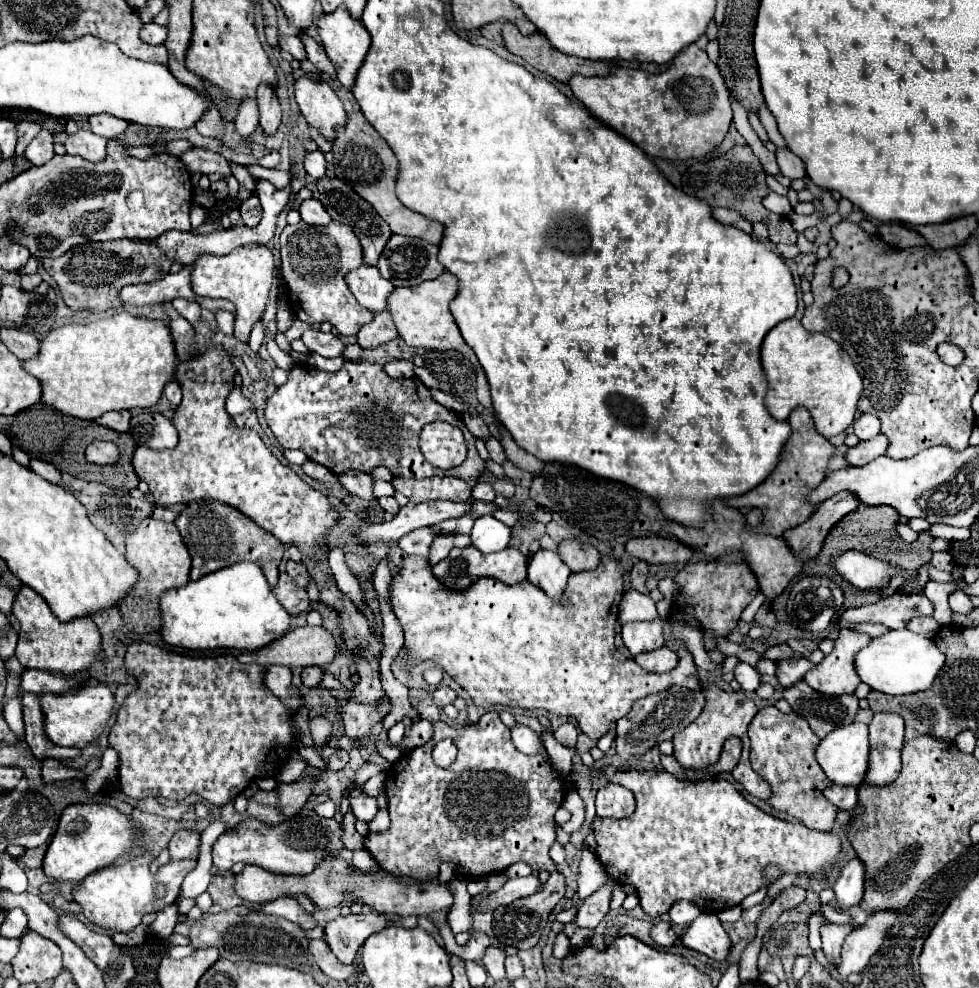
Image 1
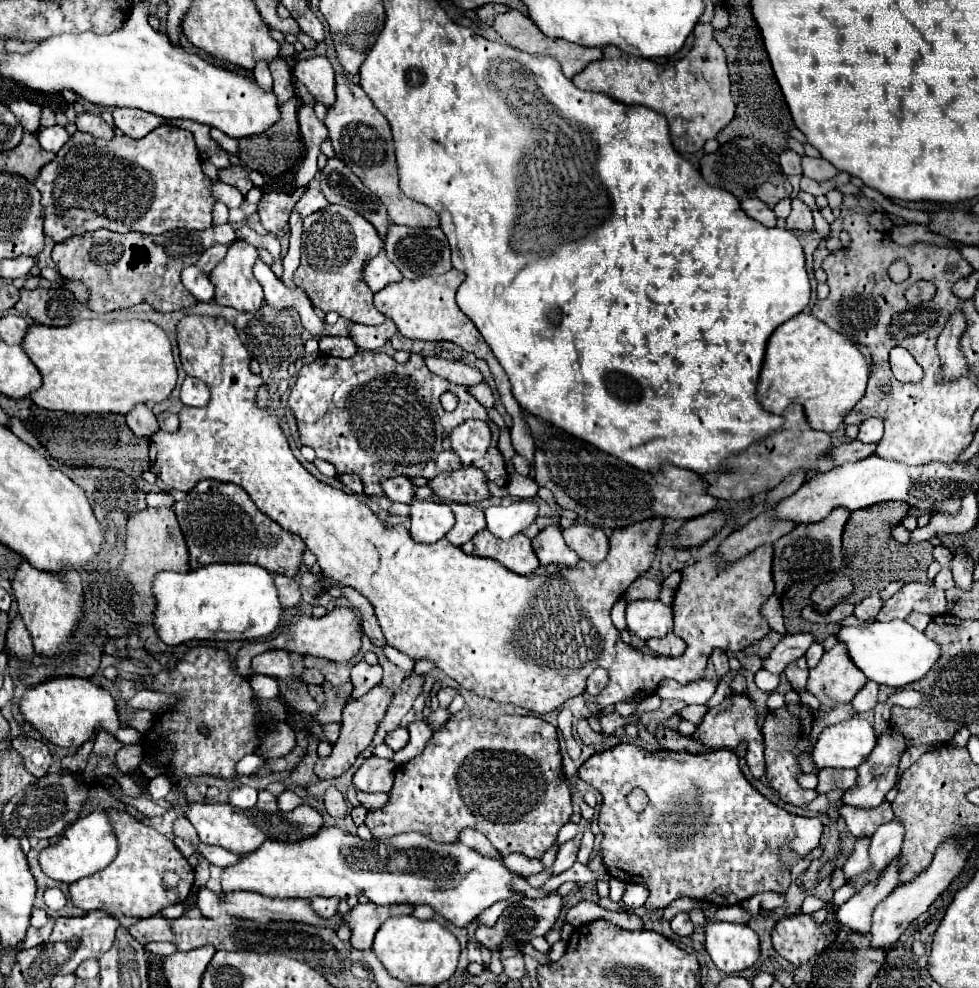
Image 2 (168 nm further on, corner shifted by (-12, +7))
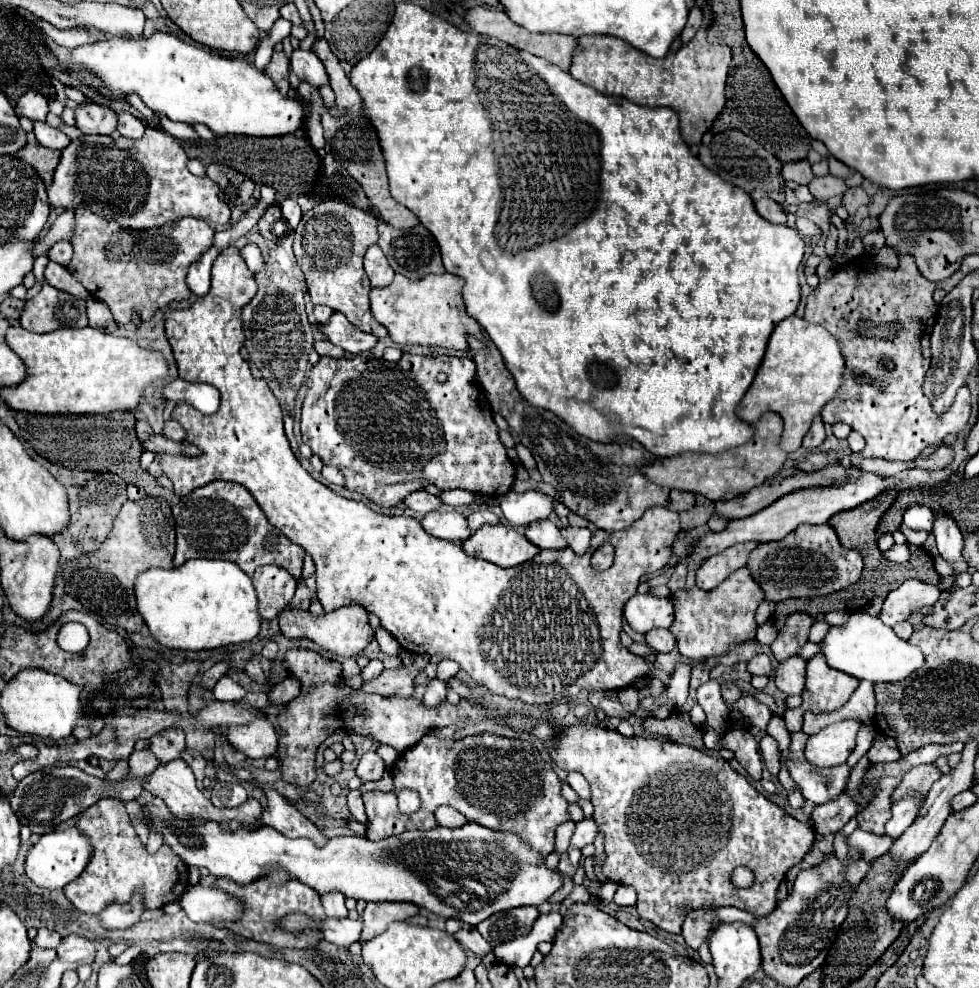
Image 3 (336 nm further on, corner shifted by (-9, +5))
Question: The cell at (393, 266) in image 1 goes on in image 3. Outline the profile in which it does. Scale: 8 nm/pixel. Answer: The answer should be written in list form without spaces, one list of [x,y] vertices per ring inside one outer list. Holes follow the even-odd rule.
[[[387,222],[379,224],[379,248],[387,256],[391,268],[411,280],[425,278],[427,274],[443,274],[443,262],[441,262],[441,252],[439,244],[433,238],[433,234],[425,226],[415,226],[411,230],[399,230],[389,226]]]

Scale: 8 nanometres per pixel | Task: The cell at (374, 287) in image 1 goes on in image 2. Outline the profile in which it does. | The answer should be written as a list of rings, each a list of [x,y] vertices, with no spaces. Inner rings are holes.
[[[382,250],[378,256],[374,256],[374,258],[366,264],[366,268],[364,268],[364,280],[366,280],[366,284],[370,286],[372,292],[378,292],[378,290],[382,290],[384,286],[388,286],[388,284],[392,284],[392,282],[400,282],[400,280],[402,280],[402,274],[400,274],[400,270],[388,260],[388,256],[386,256],[384,250]]]

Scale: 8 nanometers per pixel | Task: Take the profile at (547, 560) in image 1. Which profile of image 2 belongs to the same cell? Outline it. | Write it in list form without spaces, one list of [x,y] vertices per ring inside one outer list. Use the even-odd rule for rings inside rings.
[[[546,526],[538,536],[532,538],[532,548],[540,558],[540,564],[566,564],[574,566],[578,562],[576,552],[572,552],[564,538],[560,526]]]

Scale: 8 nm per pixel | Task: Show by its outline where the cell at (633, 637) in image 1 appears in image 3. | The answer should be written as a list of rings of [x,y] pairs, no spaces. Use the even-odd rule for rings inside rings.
[[[635,594],[625,602],[623,616],[635,632],[647,634],[649,630],[669,628],[673,624],[673,604],[669,598]]]

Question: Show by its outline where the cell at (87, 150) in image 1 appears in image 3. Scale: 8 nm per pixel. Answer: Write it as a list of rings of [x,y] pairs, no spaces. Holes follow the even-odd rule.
[[[81,104],[75,110],[75,126],[83,132],[83,134],[103,134],[109,136],[115,126],[117,126],[117,114],[105,106],[99,104]]]

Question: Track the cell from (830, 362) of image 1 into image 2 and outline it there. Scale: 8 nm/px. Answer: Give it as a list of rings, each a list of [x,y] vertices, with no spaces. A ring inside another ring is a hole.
[[[798,314],[778,326],[768,340],[756,390],[758,404],[770,414],[782,414],[792,402],[802,404],[812,430],[834,432],[844,416],[864,396],[870,368],[860,350],[840,332],[830,330],[812,314]]]

